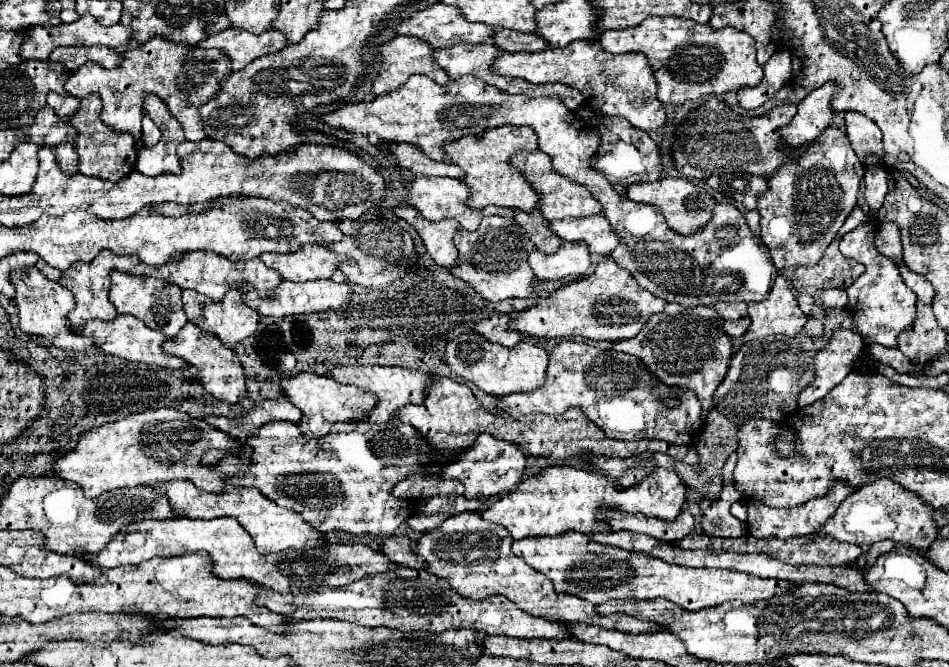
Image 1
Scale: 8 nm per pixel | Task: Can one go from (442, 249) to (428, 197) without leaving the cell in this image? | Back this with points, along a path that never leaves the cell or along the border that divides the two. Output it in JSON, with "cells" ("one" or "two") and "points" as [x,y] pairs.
{"cells":"two","points":[[407,204],[419,210],[424,218],[431,221],[454,219],[461,229]]}

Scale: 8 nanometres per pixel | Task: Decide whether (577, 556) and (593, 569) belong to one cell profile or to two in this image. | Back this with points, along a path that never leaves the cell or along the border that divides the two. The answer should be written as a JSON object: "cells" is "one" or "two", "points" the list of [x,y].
{"cells":"one","points":[[584,565]]}

